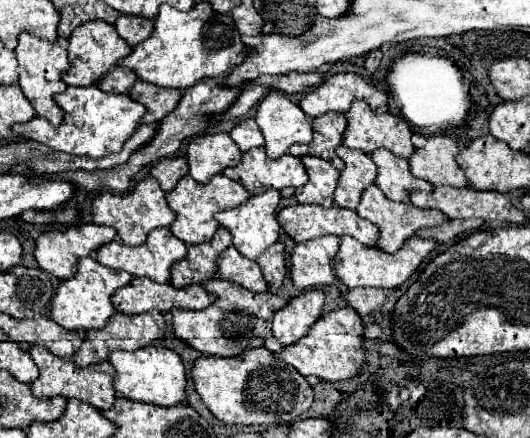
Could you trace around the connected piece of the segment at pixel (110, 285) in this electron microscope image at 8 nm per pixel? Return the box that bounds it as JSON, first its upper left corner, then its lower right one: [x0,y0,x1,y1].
[50,257,132,331]

